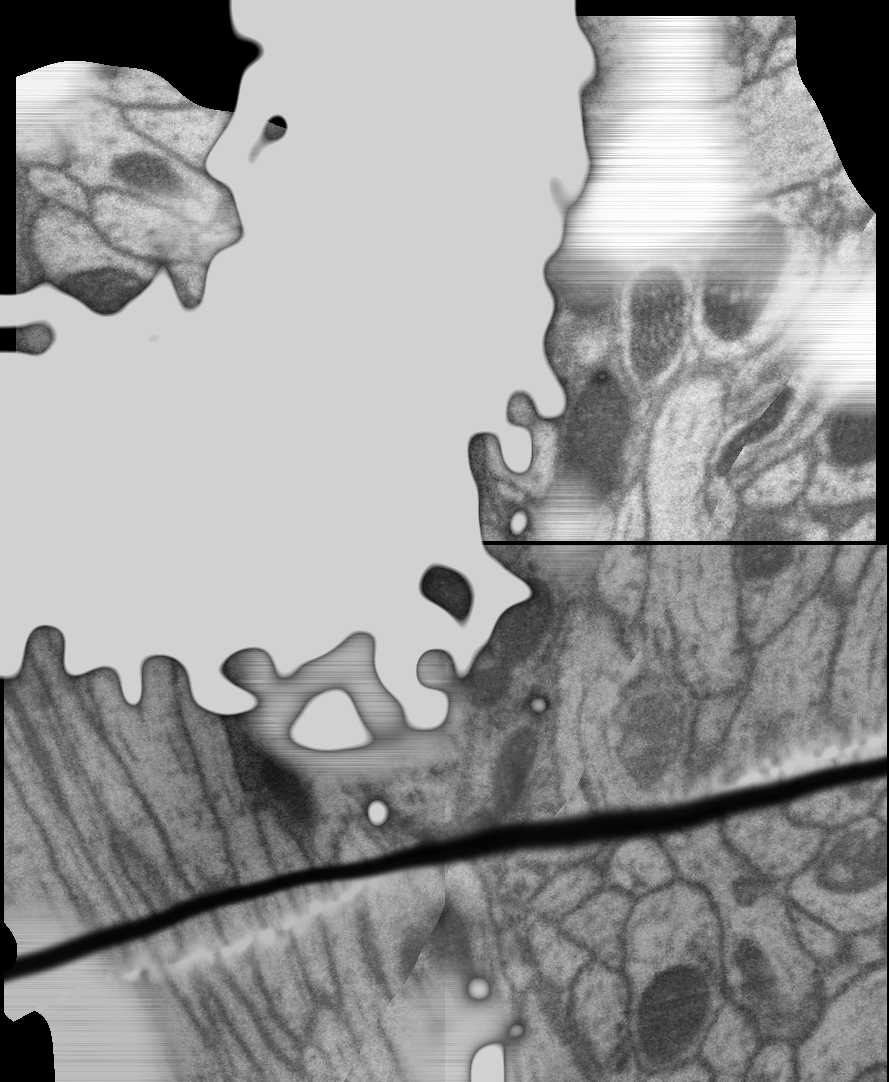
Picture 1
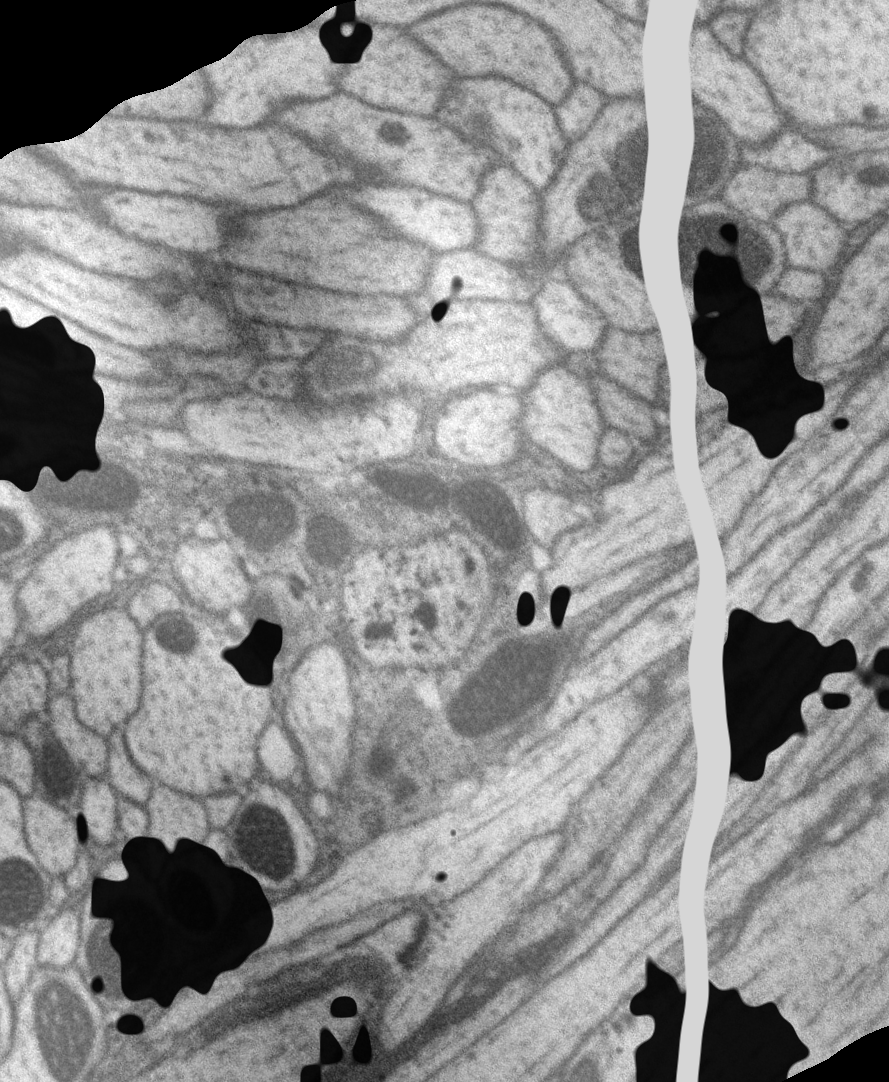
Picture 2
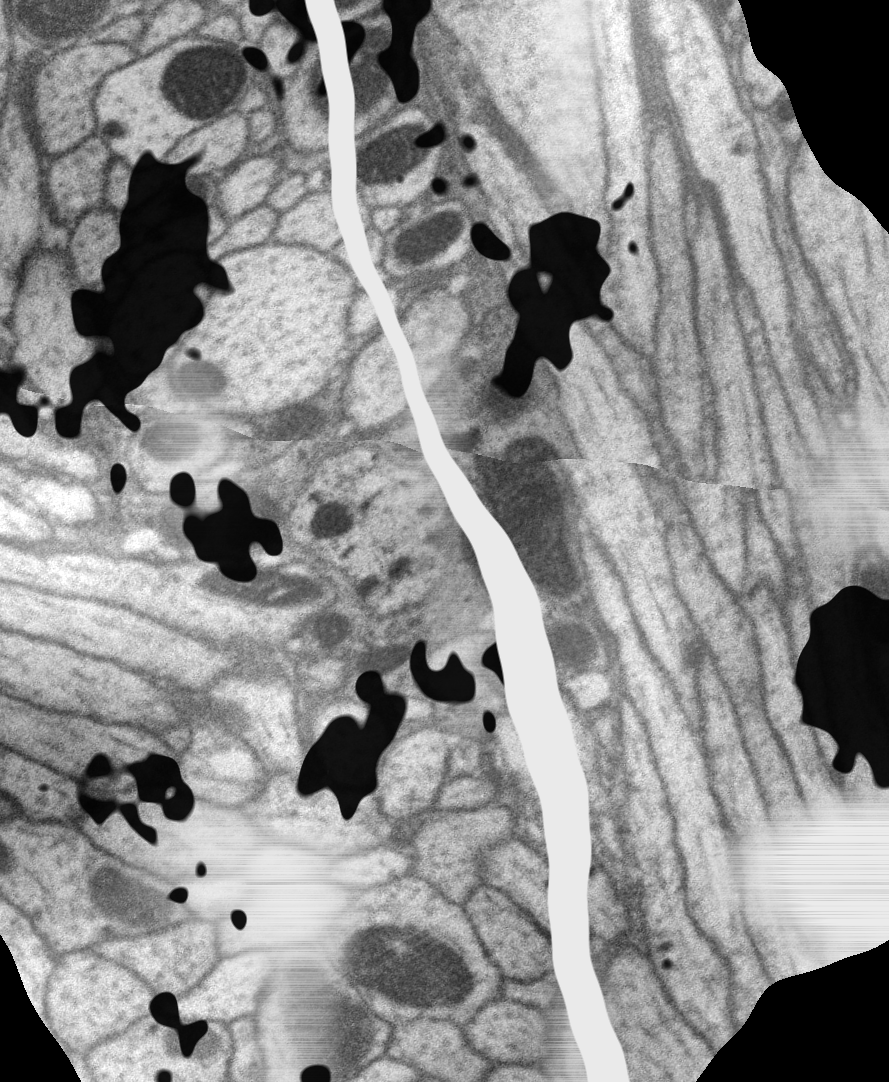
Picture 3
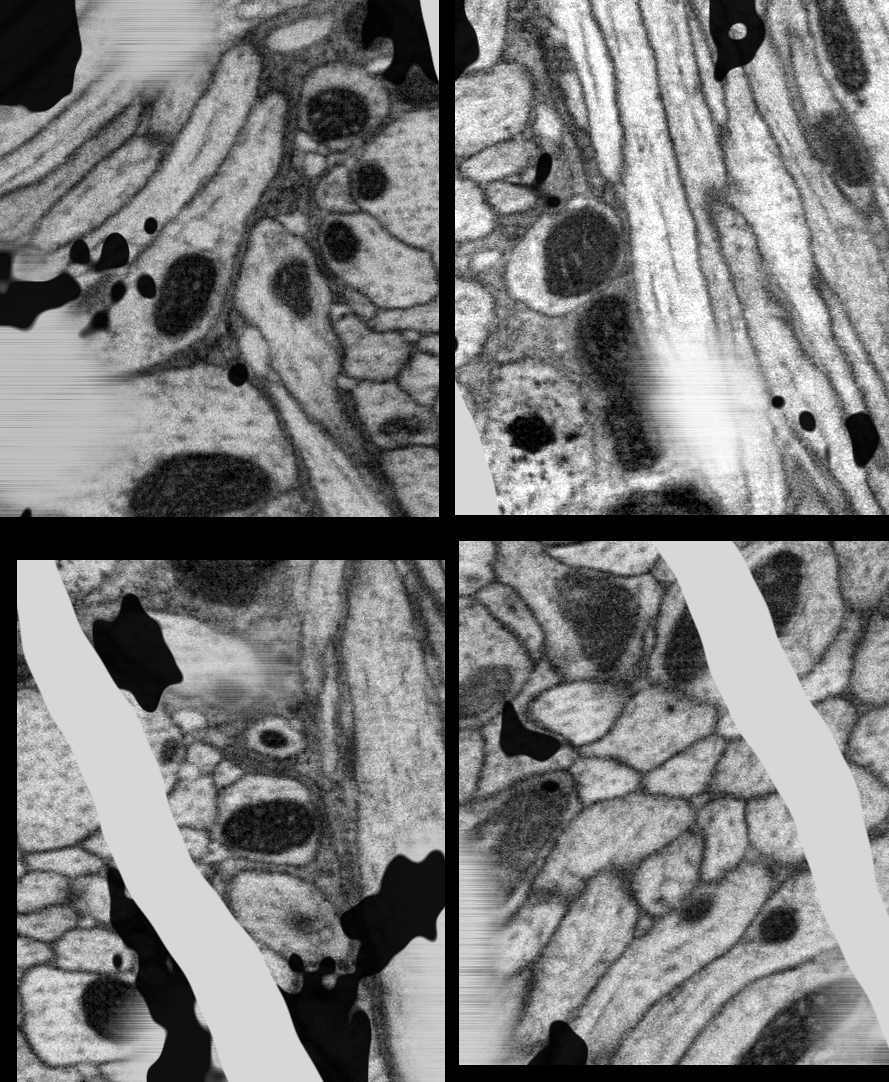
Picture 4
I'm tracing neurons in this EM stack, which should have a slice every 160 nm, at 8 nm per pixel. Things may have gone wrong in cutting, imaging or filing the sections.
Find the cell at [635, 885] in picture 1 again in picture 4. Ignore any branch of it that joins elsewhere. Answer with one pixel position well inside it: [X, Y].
[831, 677]

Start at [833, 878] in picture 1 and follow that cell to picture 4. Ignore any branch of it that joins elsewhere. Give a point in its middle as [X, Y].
[583, 712]

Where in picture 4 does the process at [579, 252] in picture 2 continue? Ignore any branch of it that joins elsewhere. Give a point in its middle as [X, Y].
[779, 608]

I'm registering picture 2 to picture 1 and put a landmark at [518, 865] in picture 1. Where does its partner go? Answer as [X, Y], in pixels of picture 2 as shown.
[580, 439]

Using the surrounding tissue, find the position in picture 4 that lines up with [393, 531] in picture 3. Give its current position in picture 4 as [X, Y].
[525, 442]

